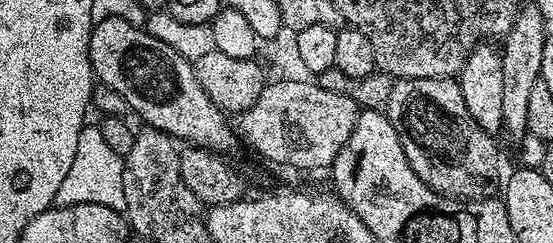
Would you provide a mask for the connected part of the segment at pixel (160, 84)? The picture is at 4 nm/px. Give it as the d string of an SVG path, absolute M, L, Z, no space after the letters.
M109 18L94 22L93 31L89 34L89 60L93 66L93 74L102 83L106 83L115 93L123 93L130 112L138 115L142 124L154 127L156 131L164 131L172 135L174 140L194 147L206 147L208 151L230 153L239 142L238 132L229 124L230 116L207 97L203 85L199 85L196 66L183 57L183 53L175 53L167 41L159 41L159 37L151 37L144 26L129 24L121 18Z

